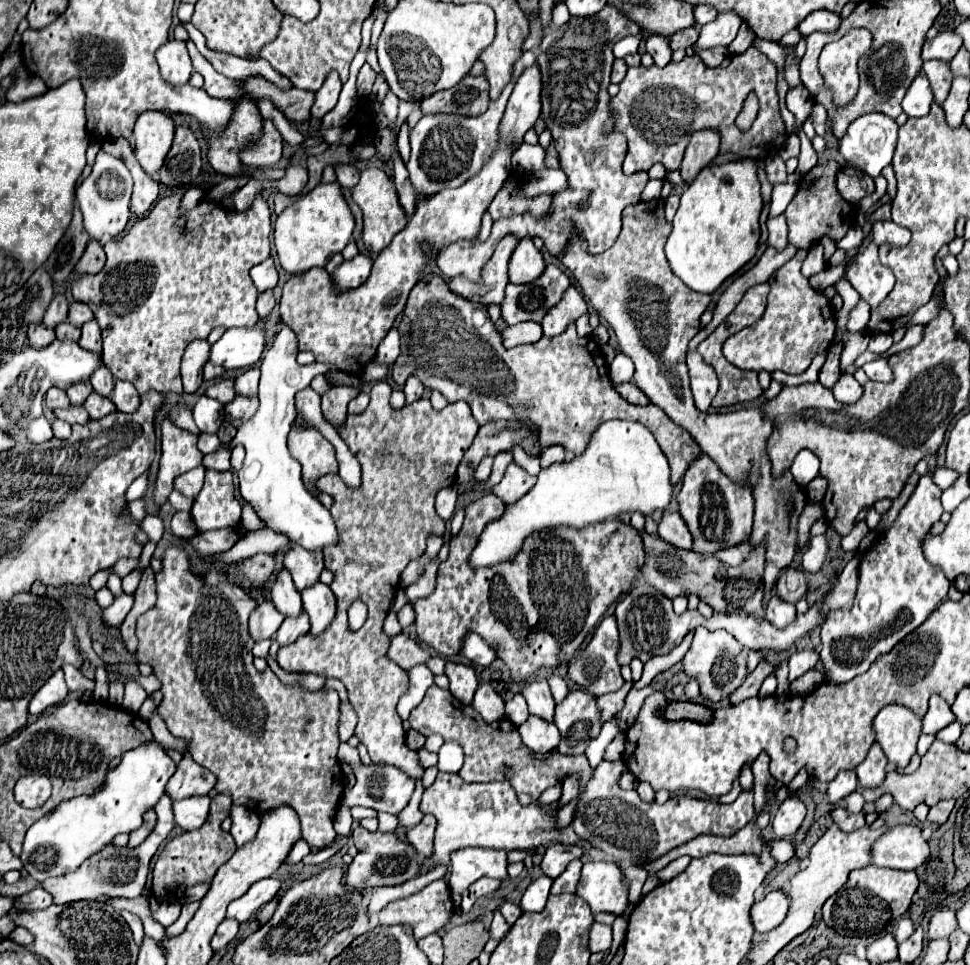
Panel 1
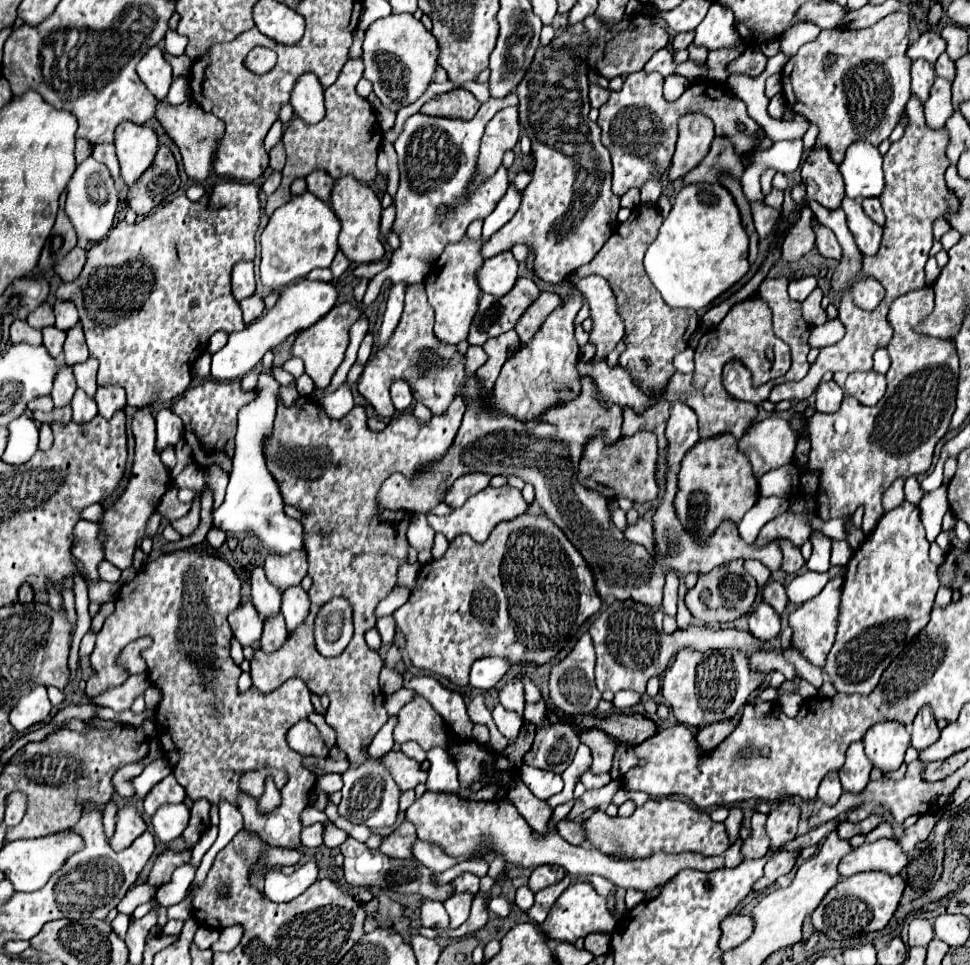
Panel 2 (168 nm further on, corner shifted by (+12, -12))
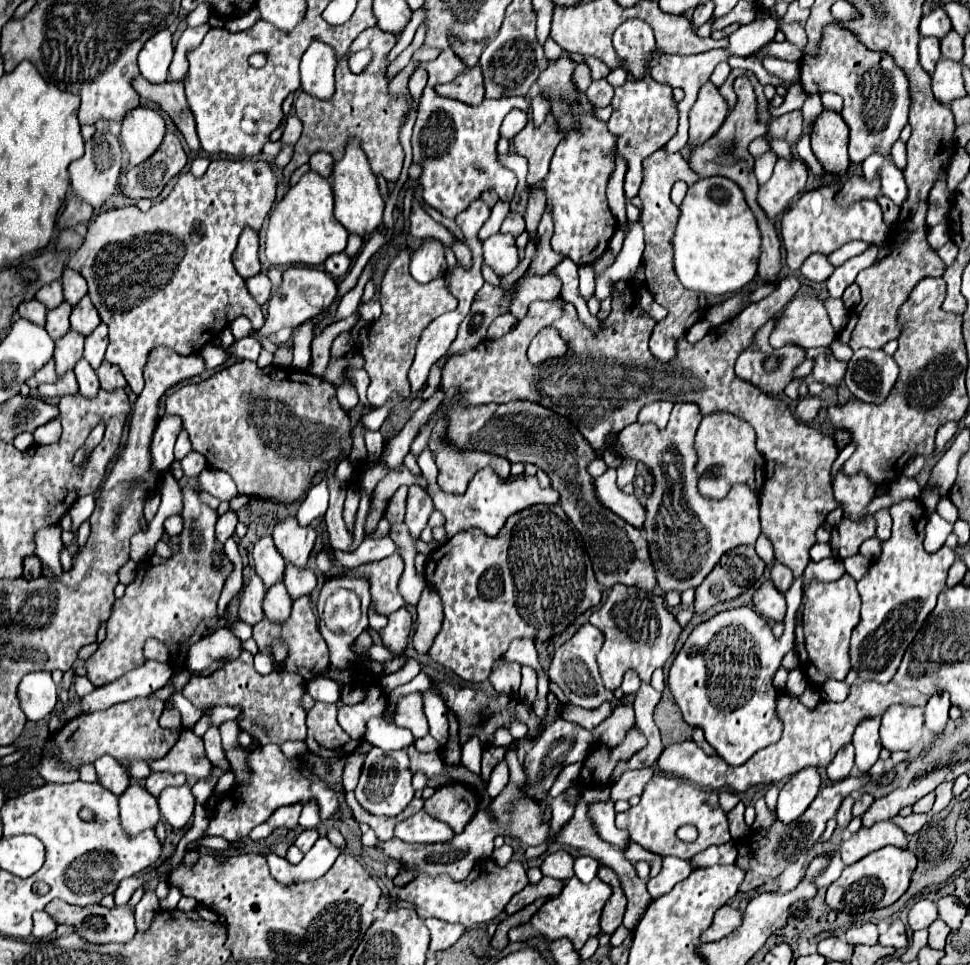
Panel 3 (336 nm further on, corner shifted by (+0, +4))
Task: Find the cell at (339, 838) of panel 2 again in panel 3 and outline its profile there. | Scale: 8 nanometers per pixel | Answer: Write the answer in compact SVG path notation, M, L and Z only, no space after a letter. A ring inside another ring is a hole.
M265 744L259 746L251 752L249 756L249 768L251 768L251 782L245 788L231 788L221 804L217 806L215 816L211 818L211 824L205 832L205 836L223 836L225 840L233 842L239 838L245 838L253 826L265 822L279 806L295 804L295 802L309 802L311 798L317 800L321 806L321 818L327 822L331 816L337 812L337 796L335 792L325 786L325 782L317 780L311 772L299 768L301 760L299 758L287 758L277 744Z

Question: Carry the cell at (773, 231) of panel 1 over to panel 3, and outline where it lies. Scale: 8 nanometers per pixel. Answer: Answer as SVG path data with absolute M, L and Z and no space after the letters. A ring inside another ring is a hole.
M779 158L769 182L759 186L757 200L765 210L765 214L773 220L787 210L789 202L795 196L803 194L805 182L807 182L807 168L803 162L793 160L789 164L787 160Z

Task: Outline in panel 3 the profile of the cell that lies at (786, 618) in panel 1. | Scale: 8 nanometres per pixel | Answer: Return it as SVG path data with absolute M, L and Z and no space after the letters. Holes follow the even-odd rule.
M771 580L761 584L761 588L753 594L755 612L769 622L783 622L785 618L785 596L775 588Z

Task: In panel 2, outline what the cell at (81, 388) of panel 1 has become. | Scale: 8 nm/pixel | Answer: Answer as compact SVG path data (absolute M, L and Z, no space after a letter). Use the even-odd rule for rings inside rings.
M61 364L57 374L55 374L53 390L51 390L51 398L53 398L55 406L69 404L75 388L77 388L77 384L75 384L75 376L73 376L73 368L67 364Z

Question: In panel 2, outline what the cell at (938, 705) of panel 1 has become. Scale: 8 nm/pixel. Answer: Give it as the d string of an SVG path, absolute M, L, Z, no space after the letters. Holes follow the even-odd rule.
M921 708L917 718L913 720L913 732L911 732L911 746L915 750L925 750L931 746L939 736L939 728L933 716L931 708Z

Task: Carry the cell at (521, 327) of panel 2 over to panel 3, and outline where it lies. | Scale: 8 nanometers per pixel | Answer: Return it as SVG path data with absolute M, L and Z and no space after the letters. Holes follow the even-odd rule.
M529 274L521 280L521 286L517 288L517 296L511 304L511 314L517 316L517 320L521 320L525 316L525 312L529 310L529 304L535 300L553 300L557 296L561 296L561 280L553 274L545 274L545 276L537 276L537 274Z

